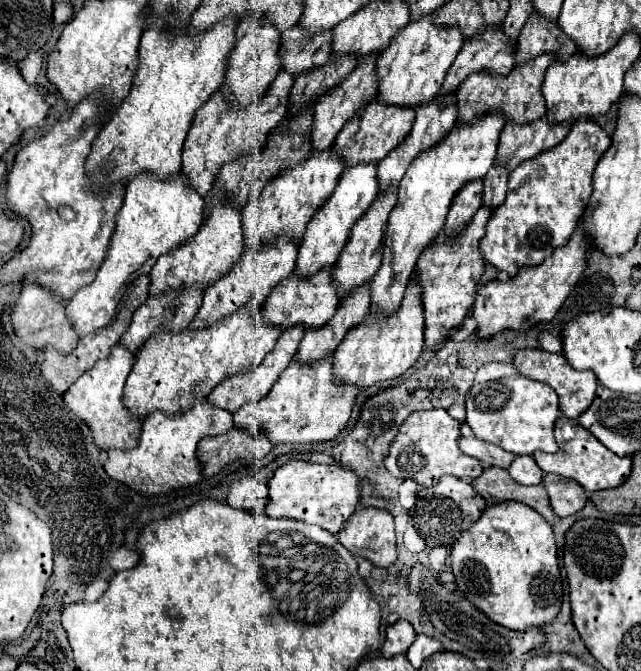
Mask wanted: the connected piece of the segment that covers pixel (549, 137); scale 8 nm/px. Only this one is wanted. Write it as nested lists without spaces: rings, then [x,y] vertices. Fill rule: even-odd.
[[[545,116],[533,124],[505,124],[499,138],[497,162],[505,164],[509,170],[515,170],[523,160],[529,160],[559,144],[569,130],[569,124],[549,124]]]

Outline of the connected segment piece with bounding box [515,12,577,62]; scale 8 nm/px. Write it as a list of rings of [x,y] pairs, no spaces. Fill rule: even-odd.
[[[533,12],[519,34],[515,62],[525,62],[541,52],[555,52],[559,60],[567,60],[575,50],[577,44],[573,44],[573,40],[569,40],[569,36],[565,36],[565,32],[561,32],[555,22]]]

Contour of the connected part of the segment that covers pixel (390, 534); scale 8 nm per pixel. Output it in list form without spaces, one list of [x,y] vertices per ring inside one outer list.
[[[359,508],[353,512],[353,516],[341,526],[341,532],[337,534],[341,544],[349,548],[353,556],[363,556],[371,560],[373,564],[387,568],[395,562],[395,518],[385,508]]]

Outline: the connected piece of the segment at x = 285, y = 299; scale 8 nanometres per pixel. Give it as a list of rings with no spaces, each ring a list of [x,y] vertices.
[[[291,272],[287,280],[281,280],[277,288],[269,294],[263,310],[259,312],[259,318],[269,324],[277,324],[283,330],[295,324],[303,324],[305,328],[319,328],[333,318],[335,310],[337,310],[337,292],[333,292],[333,284],[329,284],[329,272],[317,272],[313,280],[293,280]]]

